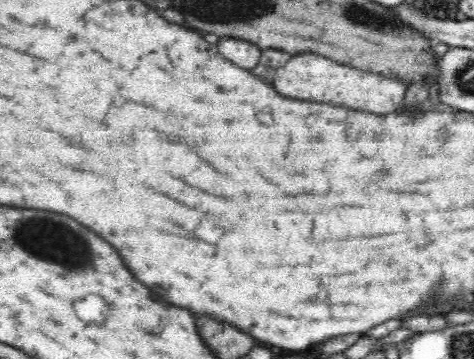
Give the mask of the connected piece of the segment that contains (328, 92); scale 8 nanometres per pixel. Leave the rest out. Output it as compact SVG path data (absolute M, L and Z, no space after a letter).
M296 54L282 68L276 70L274 88L278 90L278 94L288 98L328 102L334 106L346 106L374 114L388 114L400 108L408 86L402 86L402 82L394 82L394 78L382 78L380 74L370 74L330 62L330 58L322 58L318 54Z

